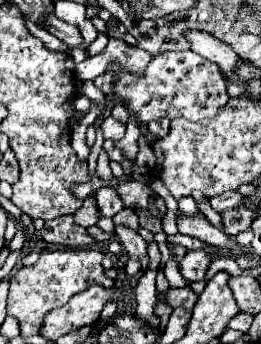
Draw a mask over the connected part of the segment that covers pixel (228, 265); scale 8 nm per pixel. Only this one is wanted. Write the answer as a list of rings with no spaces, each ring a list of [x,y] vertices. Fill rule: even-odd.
[[[216,256],[209,267],[209,270],[206,272],[205,281],[208,281],[214,274],[221,270],[226,270],[230,276],[241,276],[244,274],[244,270],[239,267],[236,262],[236,259],[227,256]]]

